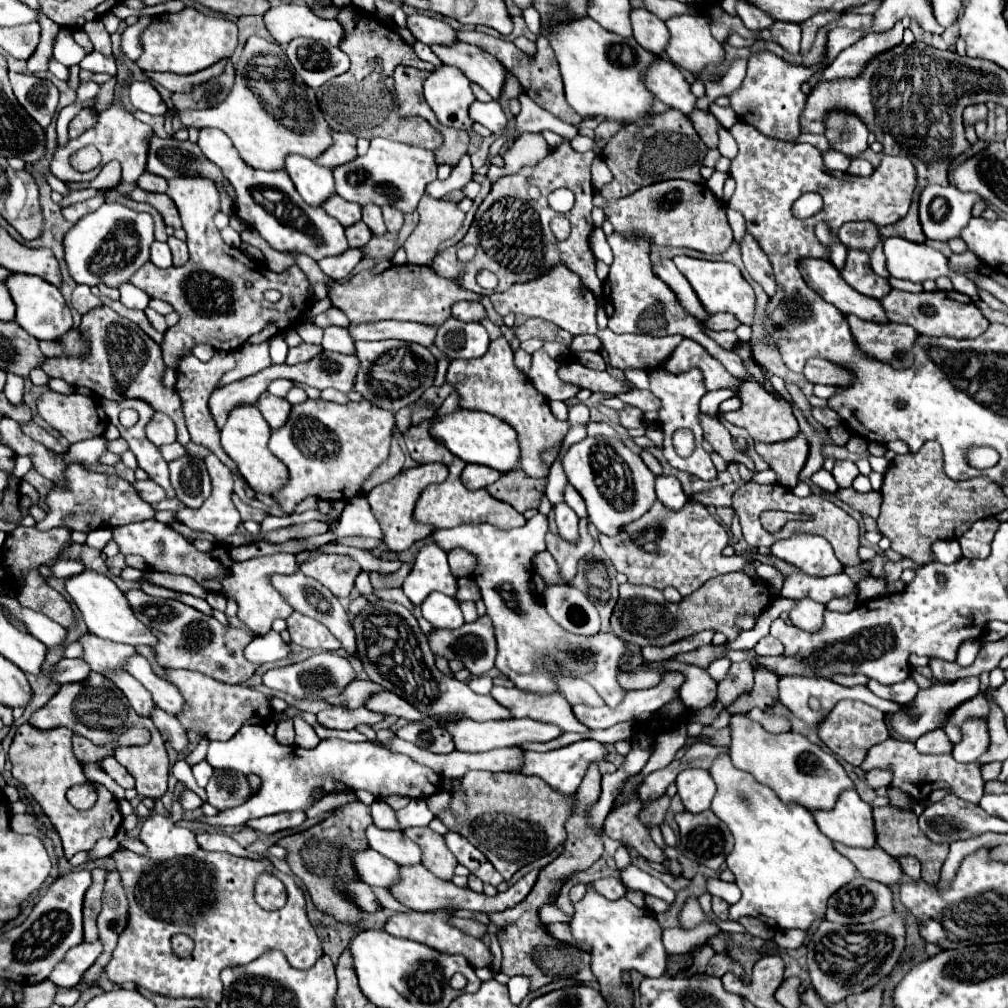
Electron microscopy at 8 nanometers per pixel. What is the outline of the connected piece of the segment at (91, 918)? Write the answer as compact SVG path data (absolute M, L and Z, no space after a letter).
M97 867L93 869L93 883L85 893L83 901L83 923L85 923L85 941L97 941L97 925L95 919L101 913L101 893L103 893L103 883L105 883L107 869Z

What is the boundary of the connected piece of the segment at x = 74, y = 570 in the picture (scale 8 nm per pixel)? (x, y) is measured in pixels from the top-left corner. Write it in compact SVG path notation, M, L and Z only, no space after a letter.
M59 559L51 569L53 569L55 577L73 577L73 575L81 573L81 563L71 561L71 559Z

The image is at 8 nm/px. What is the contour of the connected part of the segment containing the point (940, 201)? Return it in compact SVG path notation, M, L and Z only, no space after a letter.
M953 185L925 187L919 199L919 217L927 239L947 243L949 239L959 237L973 217L971 209L977 201L985 199L977 193L963 193Z

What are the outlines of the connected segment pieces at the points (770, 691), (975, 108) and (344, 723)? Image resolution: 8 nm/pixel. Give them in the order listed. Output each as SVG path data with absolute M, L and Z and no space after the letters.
M759 669L755 673L755 687L751 689L749 695L741 695L733 705L735 707L735 713L741 713L741 711L751 711L755 707L759 707L761 711L769 711L773 709L773 705L779 701L779 695L777 695L777 677L771 675L771 671L765 671L765 669Z
M983 103L965 107L965 111L963 111L963 121L965 121L965 125L975 125L975 123L979 123L979 121L987 121L987 107L985 107Z
M331 707L331 709L317 713L317 723L321 723L323 727L331 727L331 729L355 729L355 725L359 723L373 725L381 719L383 715L367 711L365 707L353 709L353 711L345 711L343 707Z

